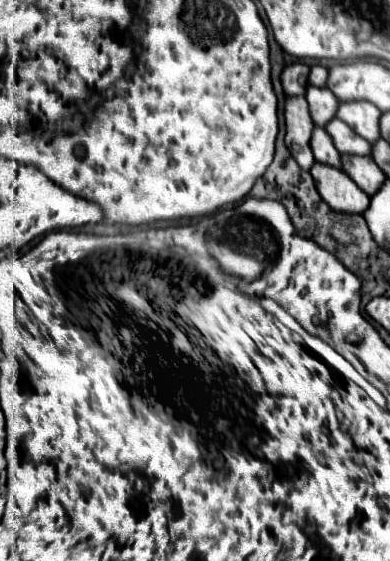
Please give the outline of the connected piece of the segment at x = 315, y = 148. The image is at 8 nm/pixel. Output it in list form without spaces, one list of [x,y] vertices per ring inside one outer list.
[[[316,126],[312,130],[312,154],[314,154],[314,160],[320,162],[320,164],[328,164],[328,166],[334,166],[334,168],[340,168],[340,152],[336,152],[330,136],[326,134],[324,128]]]

